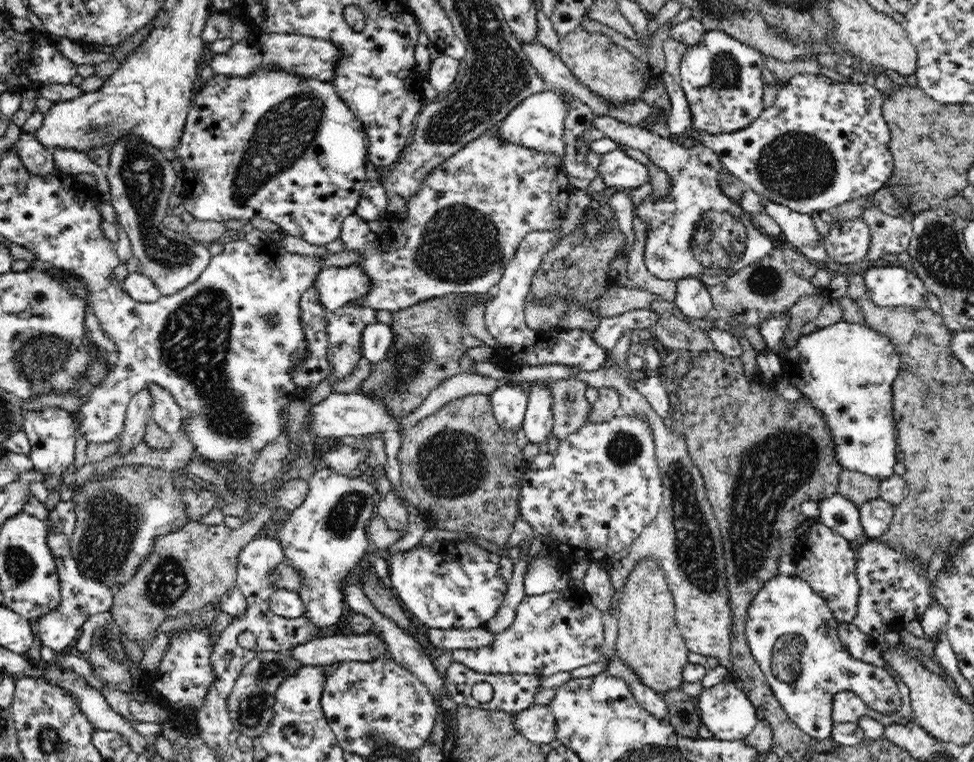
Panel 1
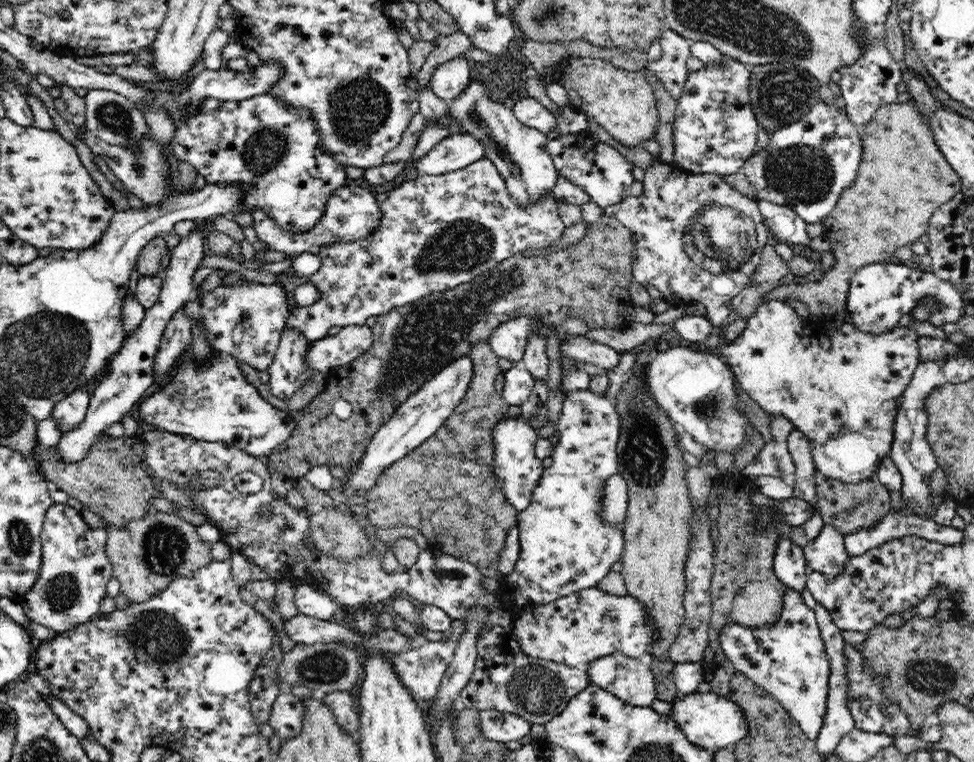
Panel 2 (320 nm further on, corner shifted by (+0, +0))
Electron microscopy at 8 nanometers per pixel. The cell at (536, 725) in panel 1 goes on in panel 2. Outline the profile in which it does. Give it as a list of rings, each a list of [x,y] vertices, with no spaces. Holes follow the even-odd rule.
[[[492,709],[479,710],[478,728],[484,738],[494,742],[520,740],[529,734],[531,726],[532,724],[517,714]]]

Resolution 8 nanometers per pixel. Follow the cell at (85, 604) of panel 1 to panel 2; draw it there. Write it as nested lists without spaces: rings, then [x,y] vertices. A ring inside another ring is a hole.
[[[53,503],[44,518],[41,532],[43,552],[40,576],[32,590],[19,603],[29,620],[49,629],[53,634],[76,629],[76,626],[90,622],[100,612],[101,603],[106,598],[107,584],[113,578],[113,565],[104,551],[104,544],[94,539],[94,529],[82,518],[81,511],[66,504]]]

